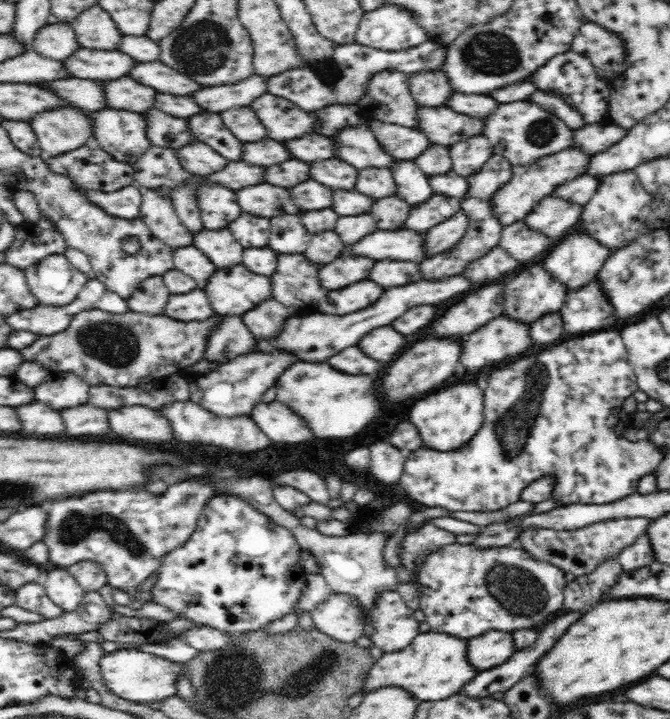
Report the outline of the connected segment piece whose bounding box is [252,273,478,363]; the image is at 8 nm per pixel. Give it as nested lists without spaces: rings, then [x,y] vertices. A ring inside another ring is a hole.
[[[458,274],[446,280],[420,280],[416,284],[406,284],[398,288],[390,288],[380,296],[380,300],[360,312],[352,312],[352,316],[326,316],[326,314],[310,314],[300,316],[300,318],[288,318],[282,332],[274,340],[258,340],[256,346],[252,348],[254,352],[272,352],[272,350],[282,350],[288,354],[295,354],[296,360],[300,362],[324,362],[338,352],[342,352],[348,346],[356,346],[370,330],[380,328],[396,320],[400,314],[406,310],[418,306],[418,304],[440,304],[446,302],[448,298],[462,294],[462,292],[471,292],[476,288],[476,284],[470,282],[464,275]],[[472,288],[472,290],[468,290]]]

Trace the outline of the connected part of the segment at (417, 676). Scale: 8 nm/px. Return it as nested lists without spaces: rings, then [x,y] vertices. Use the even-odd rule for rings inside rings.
[[[426,632],[418,634],[412,643],[402,650],[383,653],[374,666],[364,676],[362,694],[368,694],[377,688],[398,686],[406,689],[419,702],[436,702],[445,700],[460,692],[474,676],[478,669],[468,661],[469,640],[461,640],[444,632]]]

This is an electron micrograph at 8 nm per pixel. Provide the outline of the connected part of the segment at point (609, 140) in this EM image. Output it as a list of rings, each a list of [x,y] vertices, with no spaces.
[[[608,122],[587,125],[580,130],[573,130],[573,146],[580,148],[584,155],[592,156],[608,150],[626,135],[627,131]]]

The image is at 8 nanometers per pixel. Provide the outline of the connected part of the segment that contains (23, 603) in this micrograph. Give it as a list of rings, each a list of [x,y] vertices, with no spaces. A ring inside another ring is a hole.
[[[29,583],[15,591],[15,606],[20,606],[24,610],[42,614],[46,619],[58,618],[65,613],[46,595],[42,583]]]

